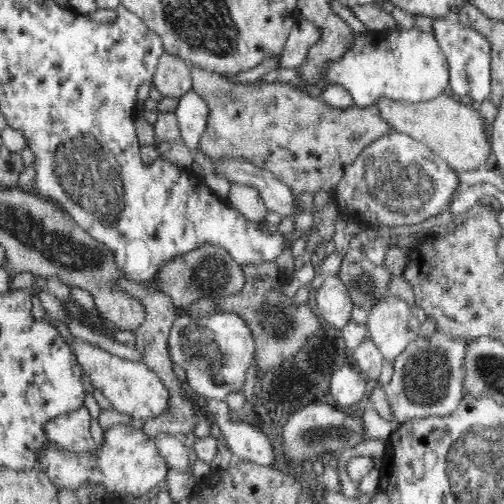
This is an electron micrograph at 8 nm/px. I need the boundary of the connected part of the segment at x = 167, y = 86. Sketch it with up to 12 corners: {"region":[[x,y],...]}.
{"region":[[164,53],[153,82],[162,97],[193,88],[191,64]]}

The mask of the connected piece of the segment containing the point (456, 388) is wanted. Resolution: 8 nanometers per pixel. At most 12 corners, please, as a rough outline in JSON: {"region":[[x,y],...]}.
{"region":[[438,329],[393,362],[394,426],[454,412],[468,341]]}

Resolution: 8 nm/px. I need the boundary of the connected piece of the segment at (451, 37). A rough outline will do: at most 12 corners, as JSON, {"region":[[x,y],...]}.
{"region":[[433,20],[449,92],[482,103],[491,94],[491,42],[479,30]]}

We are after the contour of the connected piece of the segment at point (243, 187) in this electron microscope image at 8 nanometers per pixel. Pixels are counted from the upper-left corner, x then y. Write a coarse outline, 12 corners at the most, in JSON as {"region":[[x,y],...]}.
{"region":[[230,183],[228,202],[255,225],[266,205],[249,184]]}

